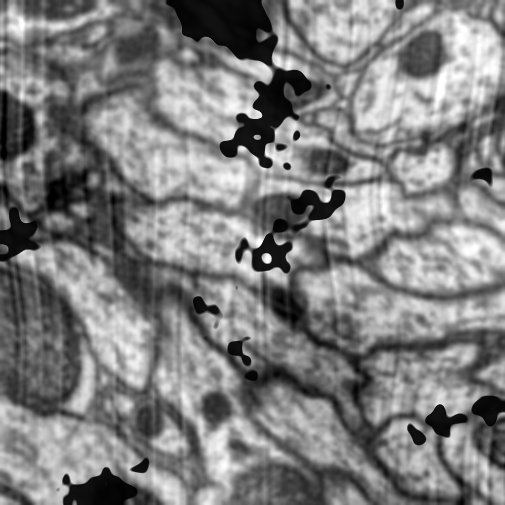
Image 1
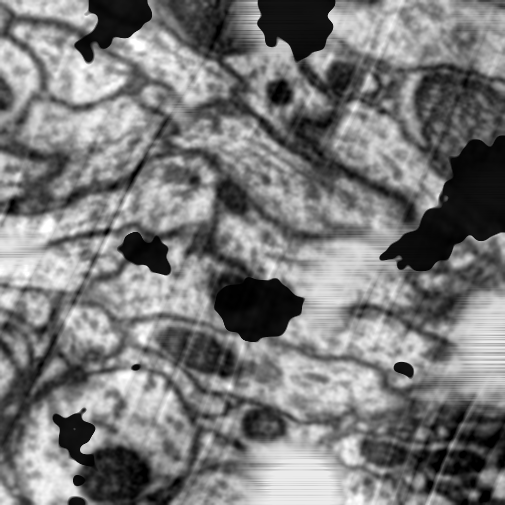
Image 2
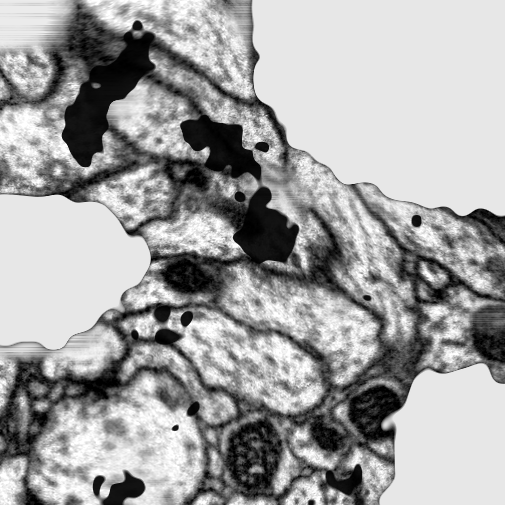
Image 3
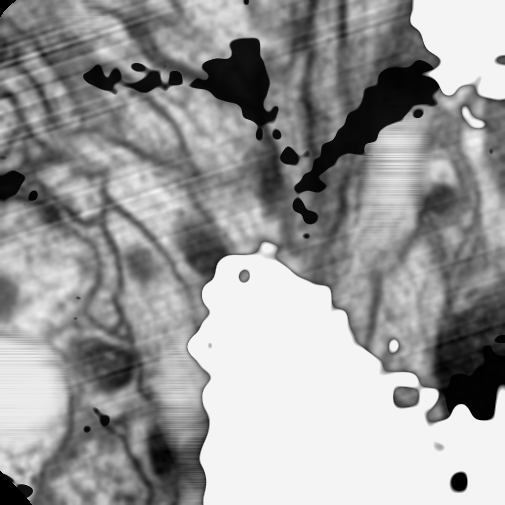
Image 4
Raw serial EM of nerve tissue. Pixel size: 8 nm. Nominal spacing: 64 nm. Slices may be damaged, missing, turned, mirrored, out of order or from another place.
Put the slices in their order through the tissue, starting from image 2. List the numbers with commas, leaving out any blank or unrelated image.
2, 1, 4, 3

